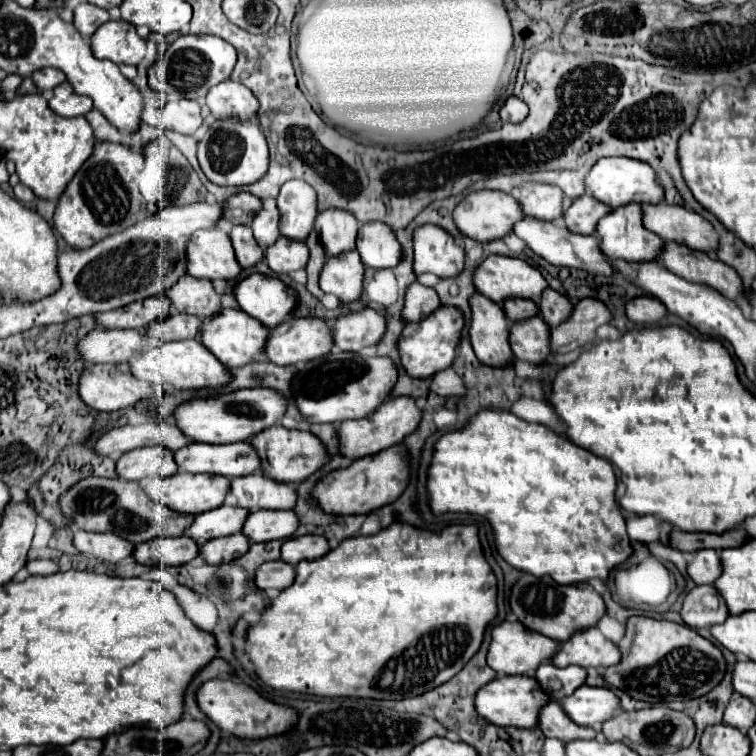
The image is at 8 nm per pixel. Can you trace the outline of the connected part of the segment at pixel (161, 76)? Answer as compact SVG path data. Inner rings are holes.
M180 35L158 55L156 63L148 71L148 81L154 91L178 93L180 97L202 101L210 87L226 81L236 65L236 49L214 35Z

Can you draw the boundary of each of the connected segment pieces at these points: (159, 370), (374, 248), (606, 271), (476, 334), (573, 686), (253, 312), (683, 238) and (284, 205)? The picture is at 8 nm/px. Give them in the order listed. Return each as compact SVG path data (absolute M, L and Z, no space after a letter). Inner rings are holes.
M196 339L186 341L168 341L158 347L150 347L138 357L128 361L128 369L134 377L150 383L170 383L174 389L200 389L200 387L220 387L230 381L226 367Z
M370 221L358 229L356 249L366 267L384 269L394 267L400 261L400 243L394 237L394 231L384 225Z
M524 217L522 221L518 221L512 229L524 243L528 249L532 249L536 255L544 257L548 263L552 265L564 265L564 267L578 267L584 269L588 273L600 273L606 277L612 277L614 271L610 269L610 261L600 253L598 249L598 237L590 235L574 235L570 233L564 225L556 225L550 221L540 221L534 217Z
M482 293L470 295L470 343L476 357L486 365L506 365L512 359L508 345L508 319L502 307Z
M542 663L536 669L536 679L540 683L540 687L556 701L560 701L562 697L574 693L586 679L586 669L578 667L578 665L570 665L570 667L554 667L550 663Z
M252 273L238 281L232 293L238 301L238 307L266 327L280 325L296 305L292 287L262 273Z
M642 203L642 223L666 241L678 241L696 251L714 251L718 247L718 233L698 213L668 203Z
M286 181L278 195L280 209L280 233L288 239L304 241L314 227L316 217L316 193L306 181Z

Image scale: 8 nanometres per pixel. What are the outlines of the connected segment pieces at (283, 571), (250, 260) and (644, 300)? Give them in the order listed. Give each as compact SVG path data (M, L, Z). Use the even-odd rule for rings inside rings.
M282 559L268 561L258 567L254 583L258 589L286 589L294 581L294 567L286 565Z
M234 225L230 229L230 239L236 251L236 259L242 267L254 267L264 257L264 251L254 241L252 229L248 225Z
M642 295L626 301L626 315L634 323L654 323L660 317L664 317L664 313L666 313L664 305L654 297Z

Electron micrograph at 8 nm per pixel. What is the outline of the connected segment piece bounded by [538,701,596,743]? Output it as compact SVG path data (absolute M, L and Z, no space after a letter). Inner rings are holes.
M548 701L540 709L538 729L544 733L544 737L556 737L562 743L568 743L570 739L592 739L596 735L592 727L574 725L574 721L566 717L564 709L556 701Z

